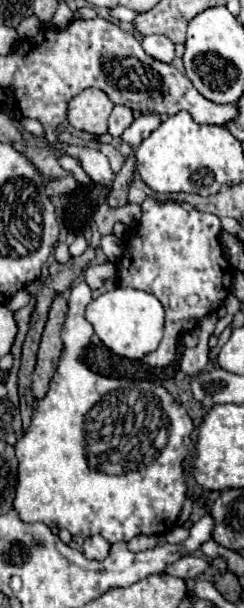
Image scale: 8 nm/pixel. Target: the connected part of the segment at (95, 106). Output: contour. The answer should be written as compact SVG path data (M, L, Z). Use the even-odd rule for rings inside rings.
M88 87L72 99L68 121L80 131L104 135L108 131L108 117L112 113L112 107L114 103L104 91Z

